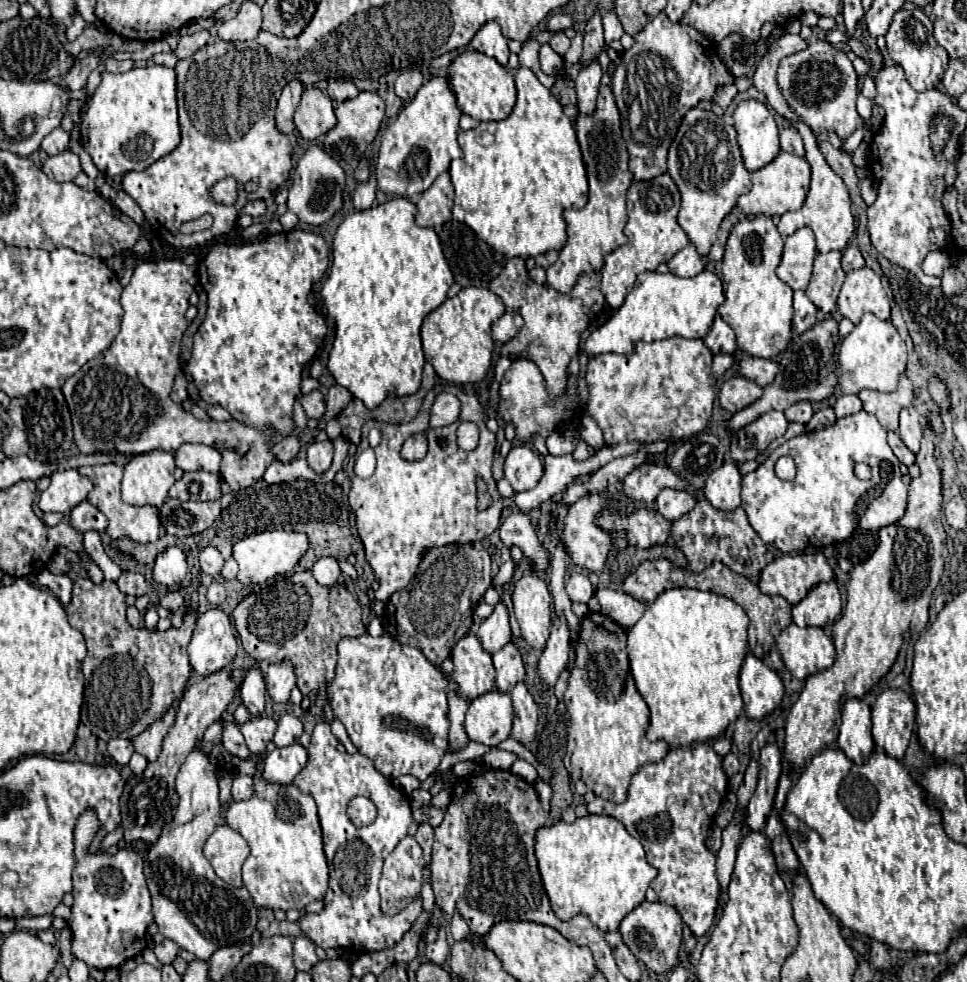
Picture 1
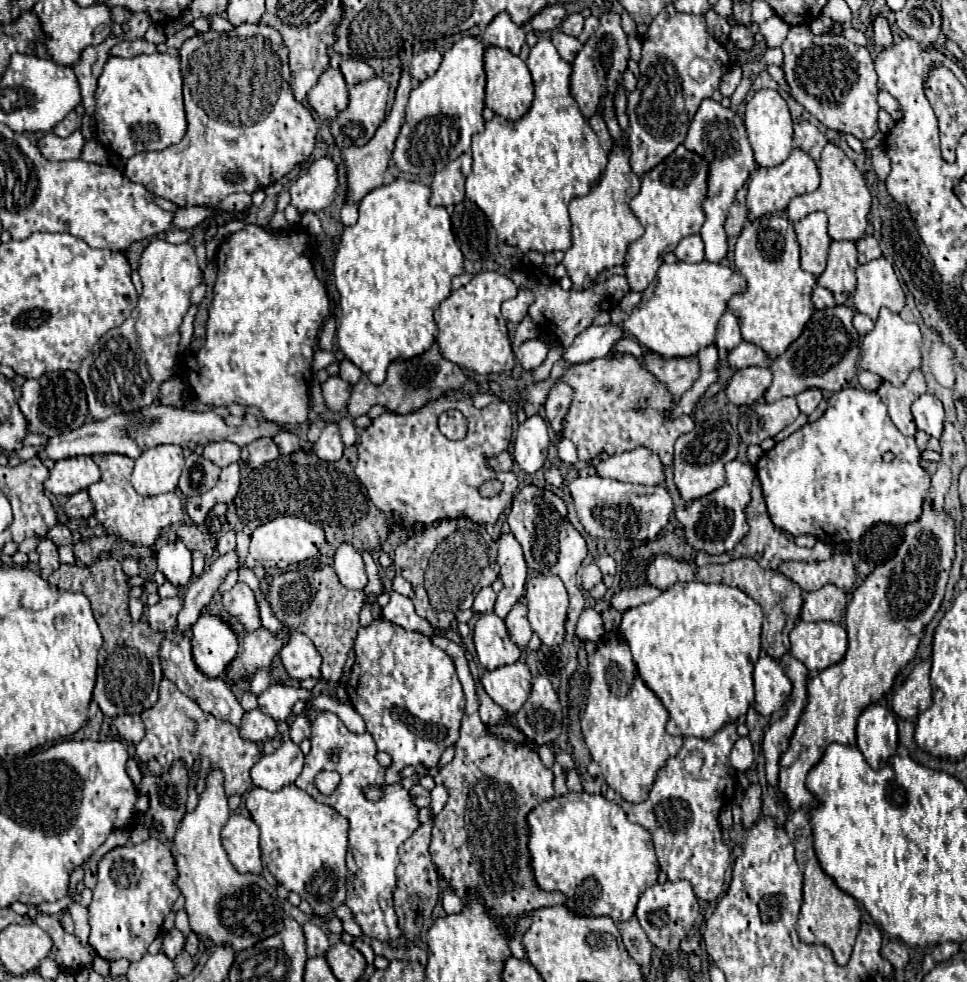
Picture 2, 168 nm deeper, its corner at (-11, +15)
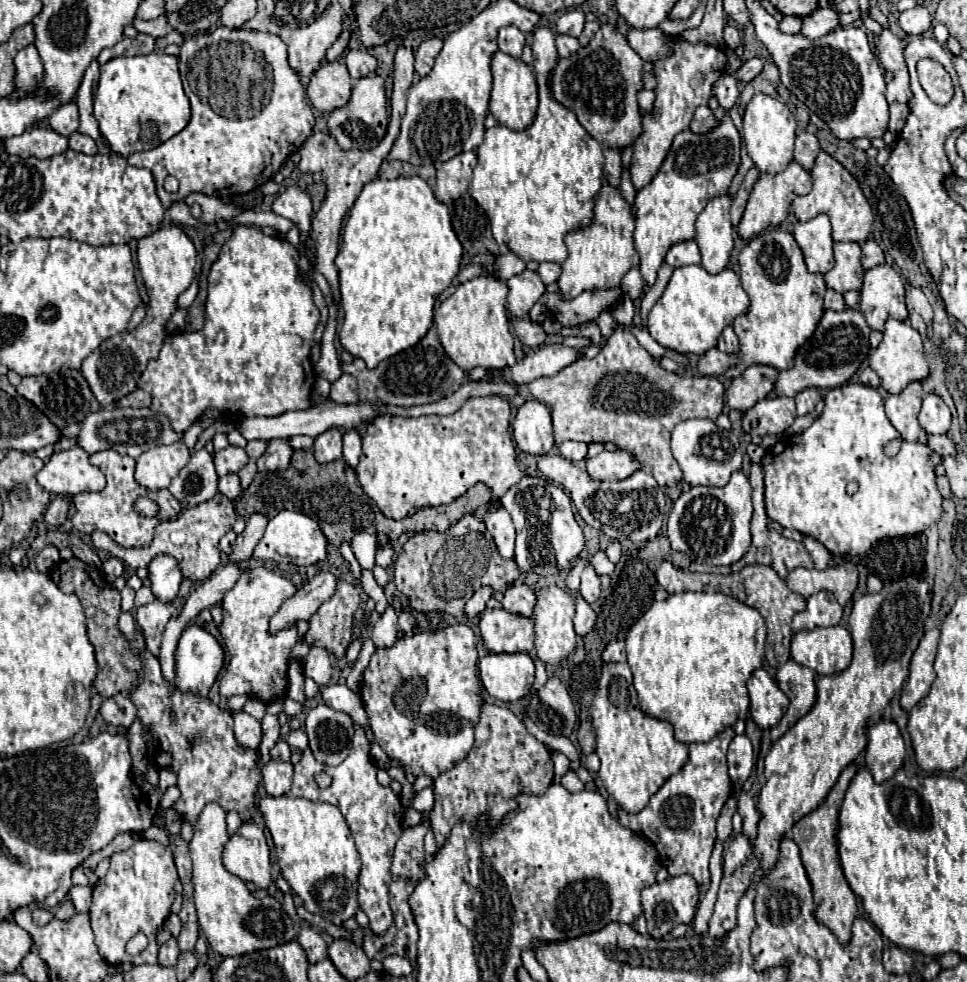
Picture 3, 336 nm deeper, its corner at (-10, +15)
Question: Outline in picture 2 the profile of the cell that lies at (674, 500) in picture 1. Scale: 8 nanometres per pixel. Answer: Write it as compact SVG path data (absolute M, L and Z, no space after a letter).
M702 421L690 433L684 433L674 443L674 483L684 501L708 495L724 485L726 471L724 465L734 461L738 455L740 435L726 421Z

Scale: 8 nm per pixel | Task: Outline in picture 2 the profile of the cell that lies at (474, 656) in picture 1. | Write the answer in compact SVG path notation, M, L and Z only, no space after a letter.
M484 613L474 625L476 655L484 669L510 665L522 657L522 649L510 639L506 623L496 613Z

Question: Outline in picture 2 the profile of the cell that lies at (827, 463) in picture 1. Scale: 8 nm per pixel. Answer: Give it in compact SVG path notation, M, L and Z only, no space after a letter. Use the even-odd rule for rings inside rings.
M846 387L832 393L826 413L792 433L788 439L776 443L756 463L756 473L762 483L768 515L778 529L784 529L792 537L808 533L824 543L858 541L870 527L878 523L906 525L922 515L922 503L930 489L930 475L920 465L922 453L916 447L914 437L904 437L890 421L886 405L874 391L862 387ZM886 453L892 453L892 461L884 461Z

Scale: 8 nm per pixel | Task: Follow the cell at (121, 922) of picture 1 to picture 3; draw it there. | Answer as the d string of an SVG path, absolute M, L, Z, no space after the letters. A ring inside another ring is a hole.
M141 839L133 847L121 853L111 855L111 867L103 879L93 887L93 905L89 911L91 929L95 933L95 943L101 957L111 963L119 965L129 961L133 965L155 963L157 961L157 929L169 917L171 903L175 899L175 883L179 881L177 869L173 863L173 851L169 845L159 841ZM137 933L145 933L149 945L139 955L129 955L125 945Z

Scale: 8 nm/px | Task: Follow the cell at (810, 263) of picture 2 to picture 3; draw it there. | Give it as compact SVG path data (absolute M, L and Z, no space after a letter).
M817 215L811 221L797 221L793 237L803 251L805 265L811 273L827 273L833 267L833 239L827 215Z

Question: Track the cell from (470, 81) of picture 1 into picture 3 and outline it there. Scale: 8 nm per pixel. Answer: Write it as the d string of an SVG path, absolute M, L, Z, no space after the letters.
M497 51L491 61L493 71L493 91L489 101L491 115L505 127L521 131L533 123L535 111L537 111L537 83L535 73L529 65L525 65L521 59L513 59L511 55Z

